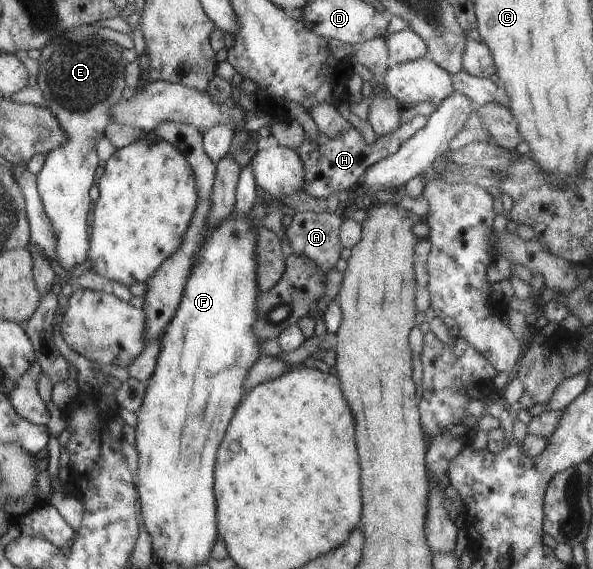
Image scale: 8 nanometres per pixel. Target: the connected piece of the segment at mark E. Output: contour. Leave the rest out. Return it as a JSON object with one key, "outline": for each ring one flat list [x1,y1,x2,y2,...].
{"outline":[[90,24,79,25,73,29,67,29,61,35,55,35,43,49,38,59,39,69,36,86,43,93,47,107,57,117,61,129,67,135,67,141,55,149,51,149,45,155,43,169,36,173,37,185,43,207,49,216,53,233,55,233,55,253,57,263,65,269,81,265,88,257,89,250,89,209,93,207,93,200,89,196,89,189,95,183,95,171,98,167,97,143,105,136,105,129,111,123,109,109,113,103,121,99,127,83,125,81,125,62,122,53,125,49,110,39,103,39,97,32,99,27]]}

